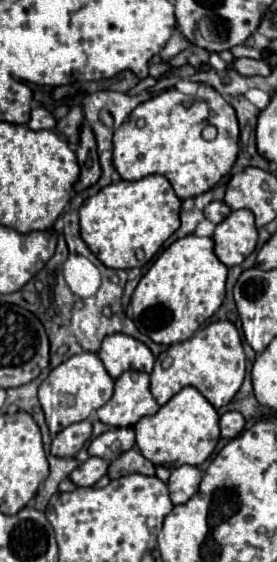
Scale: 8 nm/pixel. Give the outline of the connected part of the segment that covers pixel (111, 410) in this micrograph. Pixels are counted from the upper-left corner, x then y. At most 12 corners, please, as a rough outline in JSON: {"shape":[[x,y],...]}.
{"shape":[[125,371],[97,409],[111,427],[133,427],[155,415],[149,375]]}

